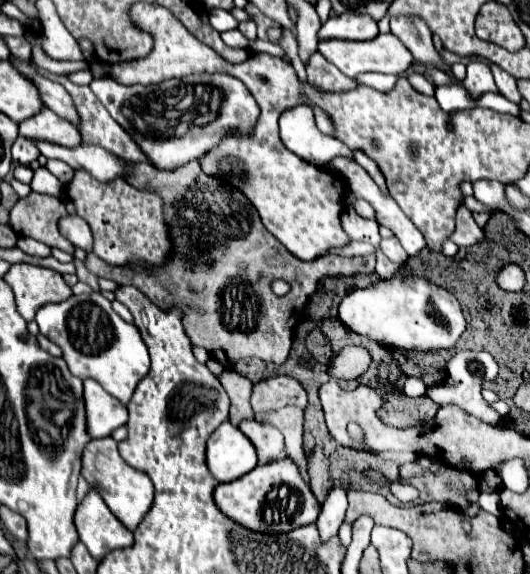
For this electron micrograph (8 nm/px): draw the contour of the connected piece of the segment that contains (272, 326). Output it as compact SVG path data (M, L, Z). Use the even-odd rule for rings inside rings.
M199 159L171 173L161 173L149 163L129 163L129 167L133 167L133 175L125 179L129 185L153 191L165 201L165 219L175 243L173 257L167 265L155 267L157 271L145 267L131 271L127 267L113 267L95 253L89 253L85 267L97 277L137 287L163 311L177 307L183 313L187 337L191 339L191 333L199 333L199 337L203 337L199 343L197 337L191 343L205 347L225 367L219 381L231 397L229 419L239 425L243 419L253 419L253 411L259 411L255 415L257 419L277 425L277 429L285 435L285 455L299 465L303 477L309 481L307 455L303 449L303 409L307 407L305 389L297 379L277 375L253 383L251 393L251 381L235 373L235 363L243 357L263 359L263 355L267 355L267 363L282 365L292 347L295 321L303 317L303 309L309 297L317 291L317 283L323 277L353 277L357 273L371 275L375 271L375 255L347 259L329 253L315 261L301 261L293 257L261 225L257 211L245 195L223 179L203 175ZM273 279L285 279L291 285L291 291L285 297L273 295L269 287ZM217 319L229 319L229 323L217 323ZM249 397L263 405L249 405Z

